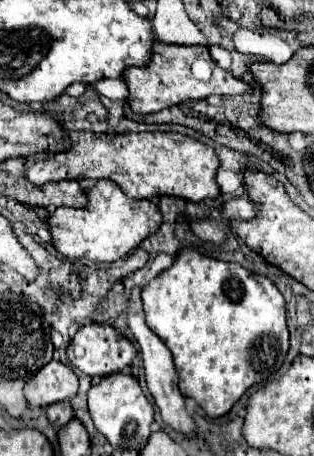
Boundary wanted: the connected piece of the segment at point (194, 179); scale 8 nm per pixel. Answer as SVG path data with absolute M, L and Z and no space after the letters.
M73 132L71 148L57 154L35 154L27 158L29 170L25 178L33 184L49 184L55 180L113 180L129 198L157 200L161 196L179 196L189 202L221 200L221 188L215 180L221 166L213 146L203 144L179 132L123 132L123 134L93 134Z

